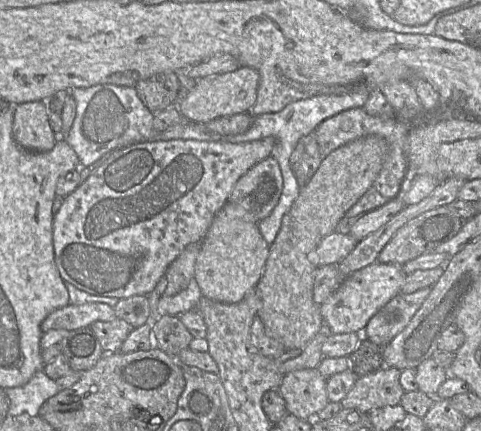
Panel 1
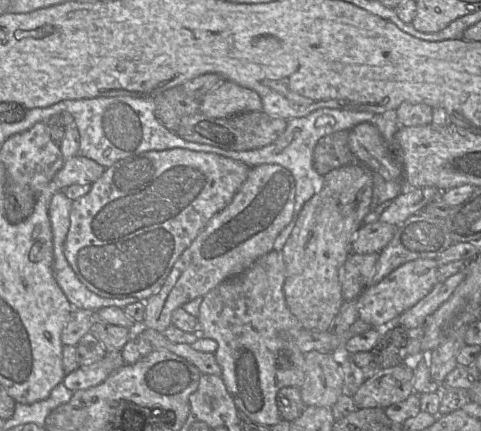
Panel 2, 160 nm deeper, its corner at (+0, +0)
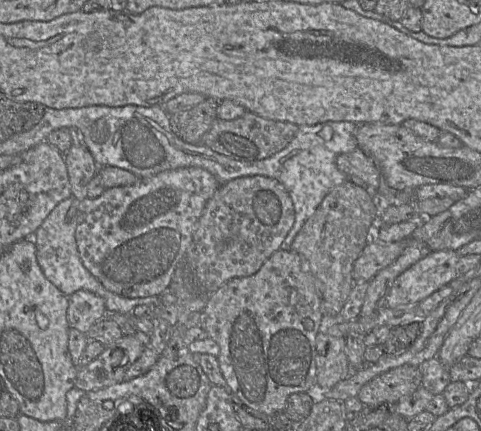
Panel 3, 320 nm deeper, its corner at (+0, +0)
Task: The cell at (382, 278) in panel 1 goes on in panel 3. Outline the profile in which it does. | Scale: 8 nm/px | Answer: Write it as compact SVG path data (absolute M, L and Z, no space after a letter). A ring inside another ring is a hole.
M454 250L432 251L420 259L393 282L385 301L385 307L414 304L448 285L457 276L459 255Z

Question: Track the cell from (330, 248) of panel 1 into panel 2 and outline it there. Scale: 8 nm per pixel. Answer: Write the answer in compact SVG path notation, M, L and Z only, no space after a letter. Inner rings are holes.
M376 221L363 224L352 240L351 253L379 253L392 239L396 225Z

